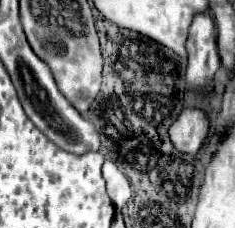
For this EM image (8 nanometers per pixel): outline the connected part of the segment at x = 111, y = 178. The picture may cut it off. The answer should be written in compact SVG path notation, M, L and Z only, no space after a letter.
M107 159L103 163L103 177L107 181L107 193L109 193L111 201L113 201L113 205L121 211L131 199L129 179L117 169L117 165L111 159Z

